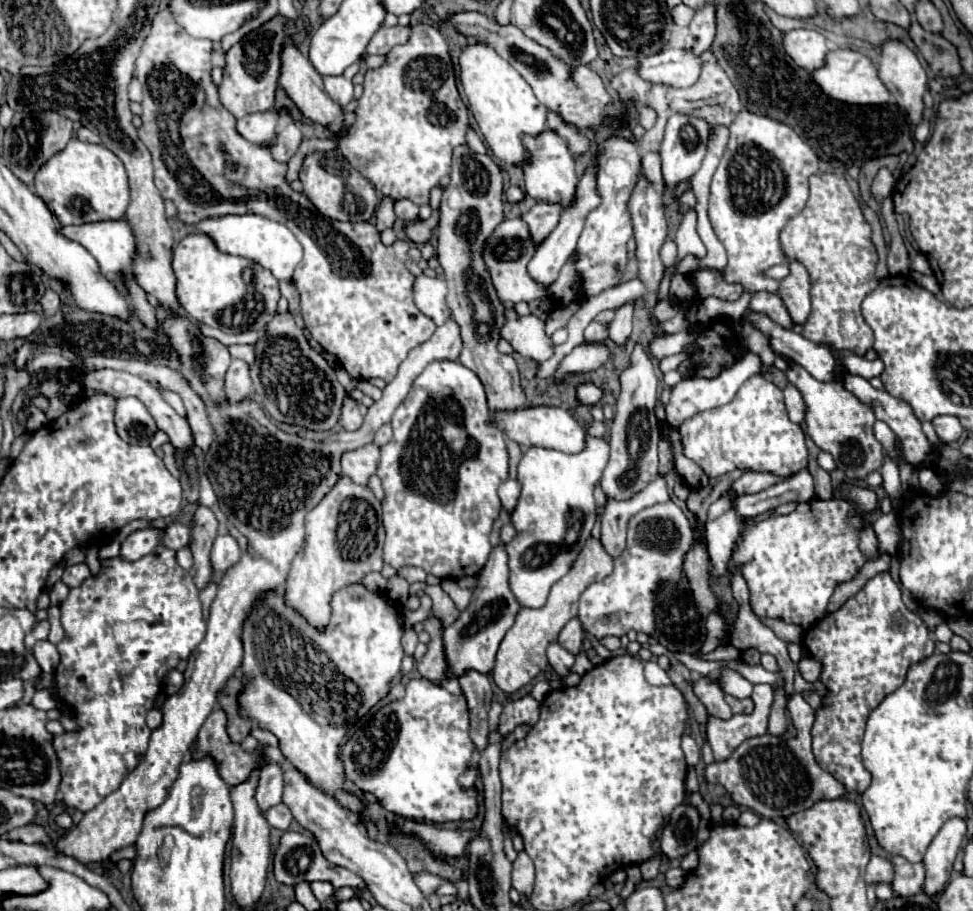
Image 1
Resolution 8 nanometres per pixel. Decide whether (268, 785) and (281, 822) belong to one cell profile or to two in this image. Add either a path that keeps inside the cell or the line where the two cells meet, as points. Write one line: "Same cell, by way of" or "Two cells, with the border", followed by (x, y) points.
Two cells, with the border (264, 814), (271, 807), (274, 807), (275, 805), (278, 805), (282, 802)

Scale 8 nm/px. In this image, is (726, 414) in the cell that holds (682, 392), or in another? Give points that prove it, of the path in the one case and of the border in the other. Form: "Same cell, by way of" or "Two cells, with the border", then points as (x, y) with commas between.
Two cells, with the border (676, 428), (679, 428), (683, 421), (690, 419), (693, 415), (697, 415), (697, 413), (730, 403), (737, 394), (739, 387), (746, 380)

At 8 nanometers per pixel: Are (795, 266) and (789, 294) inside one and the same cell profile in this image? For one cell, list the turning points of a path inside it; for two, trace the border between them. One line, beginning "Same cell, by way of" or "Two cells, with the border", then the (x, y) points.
Same cell, by way of (805, 290)

